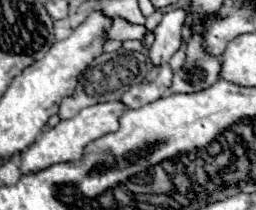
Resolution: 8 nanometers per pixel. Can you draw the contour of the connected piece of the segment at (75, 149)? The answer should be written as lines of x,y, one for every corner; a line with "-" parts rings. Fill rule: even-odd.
106,102
106,104
96,104
80,110
74,118
70,120
60,120
56,126
46,128
40,138
30,144
22,154
20,154
20,172
22,174
36,174
52,164
58,162
72,162
80,160
82,152
88,142
100,138
102,134
118,130
118,114
122,114
126,108
120,102

